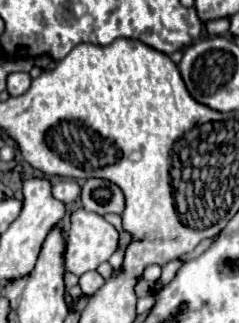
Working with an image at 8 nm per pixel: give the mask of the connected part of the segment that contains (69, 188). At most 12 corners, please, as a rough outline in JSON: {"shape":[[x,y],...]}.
{"shape":[[74,180],[54,184],[52,192],[64,204],[80,196],[80,186]]}

